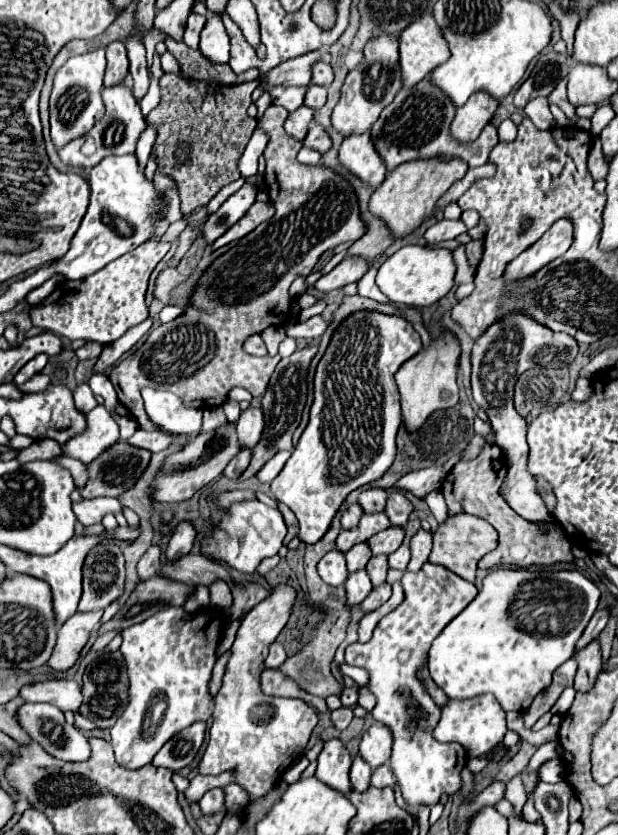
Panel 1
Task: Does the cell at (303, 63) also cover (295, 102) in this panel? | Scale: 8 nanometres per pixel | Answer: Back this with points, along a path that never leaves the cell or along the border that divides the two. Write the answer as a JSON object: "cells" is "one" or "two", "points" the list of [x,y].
{"cells":"two","points":[[266,91],[268,90],[268,88],[274,88],[279,86],[284,88],[289,88],[292,86],[307,87]]}

